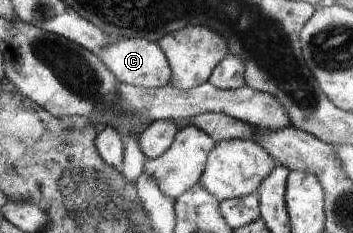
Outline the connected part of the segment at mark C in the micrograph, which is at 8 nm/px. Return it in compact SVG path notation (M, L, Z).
M116 38L100 56L120 82L147 88L173 87L173 70L158 42L147 39Z

